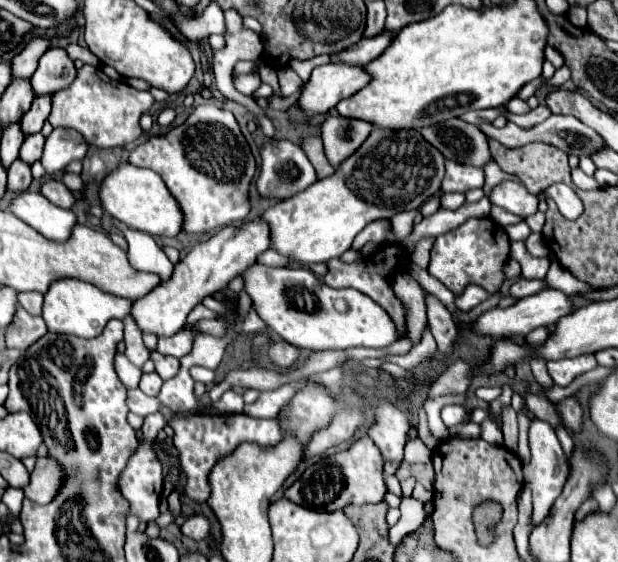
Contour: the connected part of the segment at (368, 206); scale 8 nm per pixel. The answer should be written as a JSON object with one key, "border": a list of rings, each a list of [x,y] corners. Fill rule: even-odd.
{"border":[[[375,128],[335,174],[317,180],[295,198],[277,202],[263,218],[269,222],[273,248],[291,256],[297,266],[339,258],[351,248],[353,238],[375,220],[393,218],[405,210],[417,210],[431,196],[441,194],[445,156],[417,130]]]}

